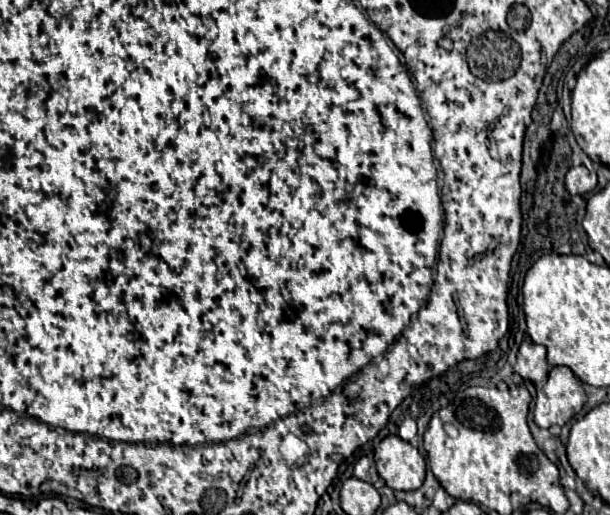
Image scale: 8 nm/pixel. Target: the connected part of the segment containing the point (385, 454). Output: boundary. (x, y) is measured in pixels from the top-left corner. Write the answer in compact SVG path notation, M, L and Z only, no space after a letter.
M389 435L377 445L375 463L387 487L395 491L413 491L425 481L423 455L397 435Z

